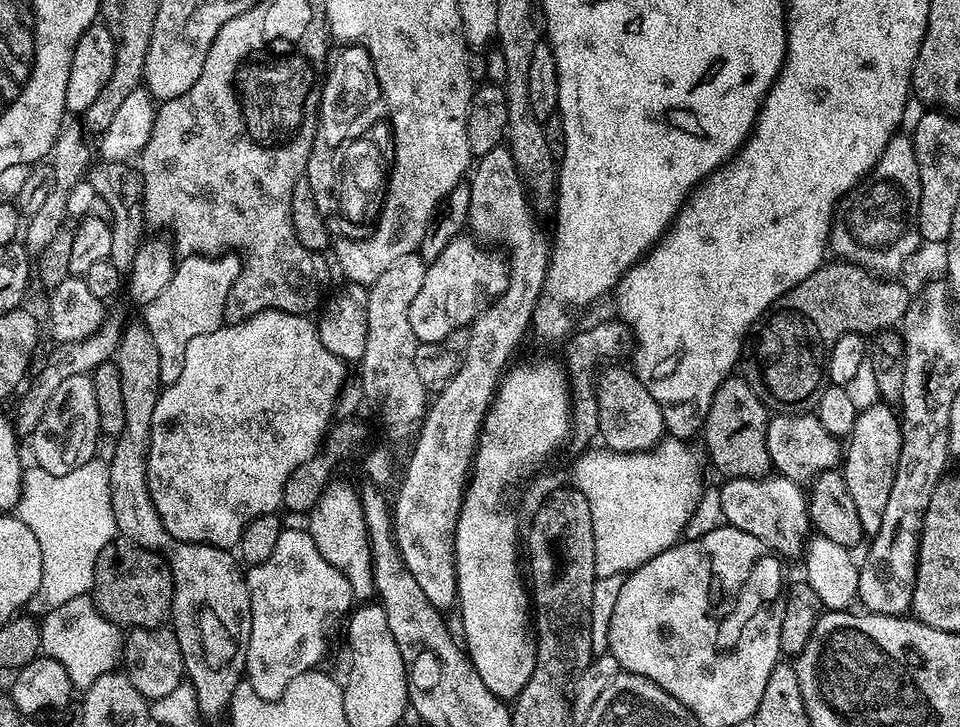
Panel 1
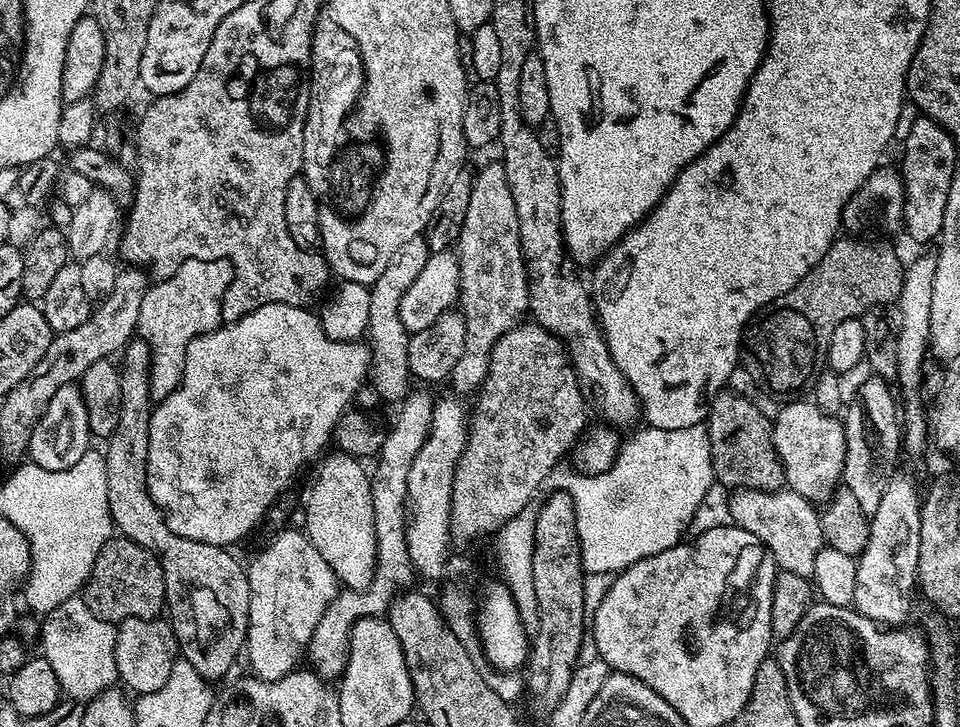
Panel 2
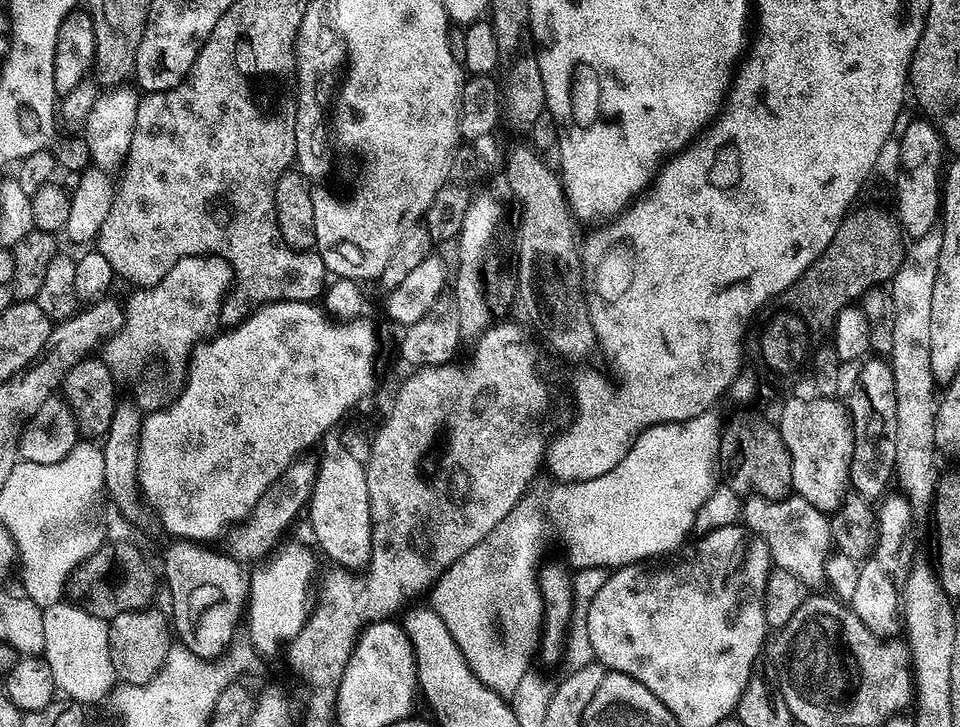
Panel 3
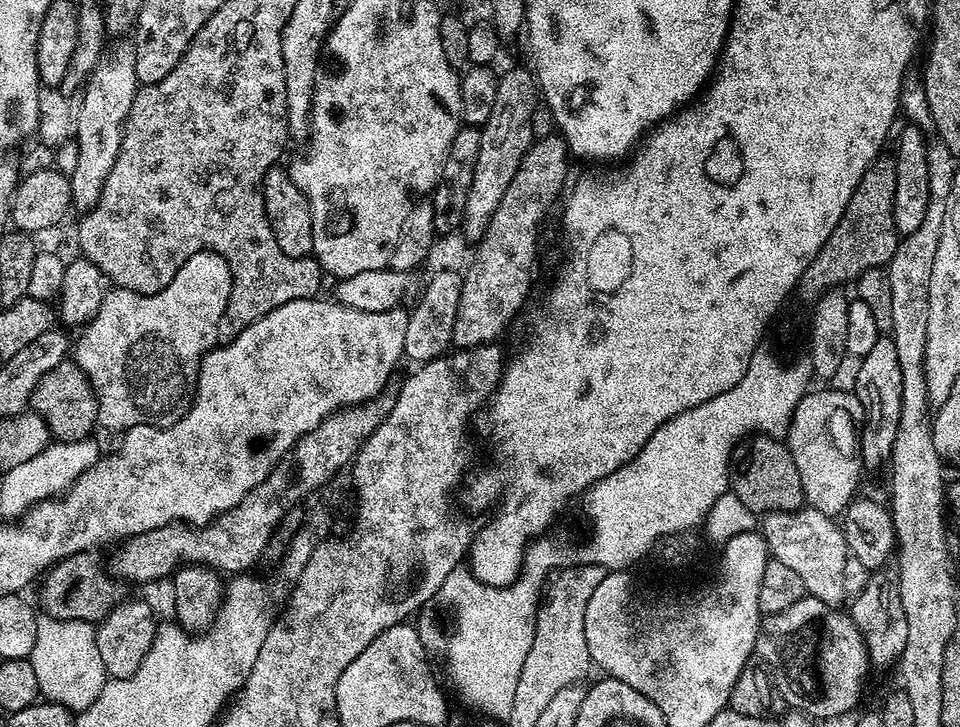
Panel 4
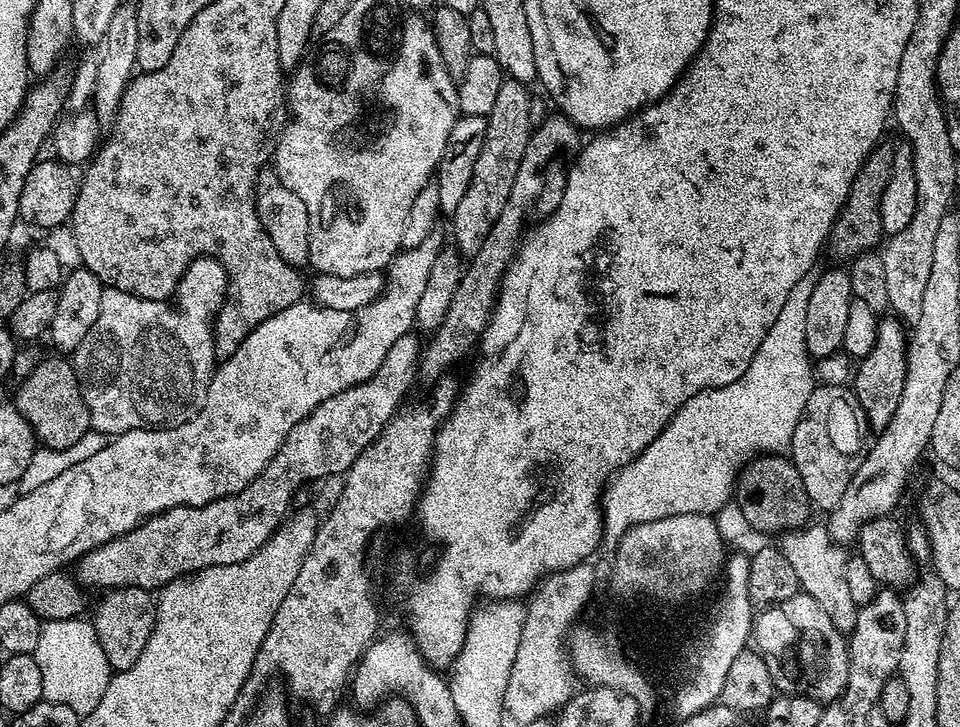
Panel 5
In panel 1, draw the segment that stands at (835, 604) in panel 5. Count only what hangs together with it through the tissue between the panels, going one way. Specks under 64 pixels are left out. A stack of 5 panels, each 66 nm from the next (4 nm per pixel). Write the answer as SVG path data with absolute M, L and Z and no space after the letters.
M769 474L758 480L728 478L723 483L719 485L722 513L731 527L754 534L754 538L781 557L799 557L803 553L810 532L810 521L806 496L797 481L779 474Z

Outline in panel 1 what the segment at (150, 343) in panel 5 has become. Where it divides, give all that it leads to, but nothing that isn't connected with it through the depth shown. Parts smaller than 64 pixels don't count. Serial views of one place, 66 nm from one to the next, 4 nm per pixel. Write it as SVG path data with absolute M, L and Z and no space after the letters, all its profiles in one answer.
M235 254L183 257L170 278L170 286L166 286L158 298L143 305L143 324L158 346L161 385L178 382L190 338L198 338L198 334L210 334L224 324L226 298L230 294L230 286L234 286L238 278L240 265L240 257Z

